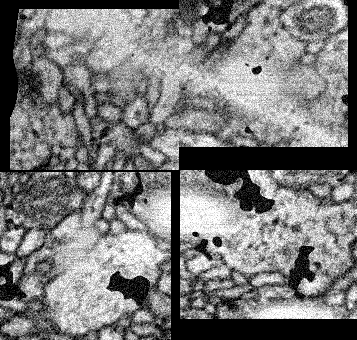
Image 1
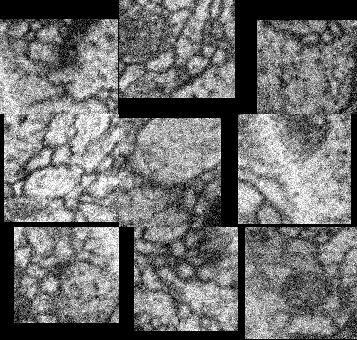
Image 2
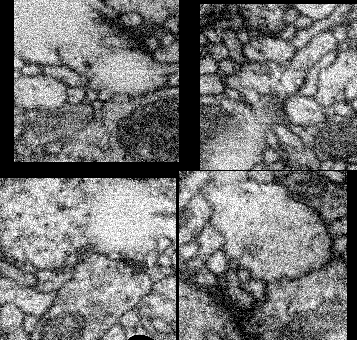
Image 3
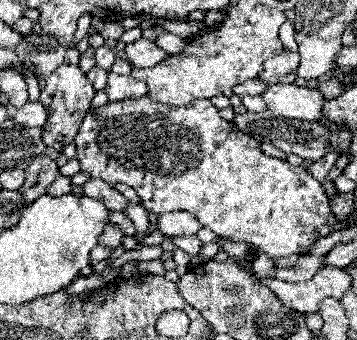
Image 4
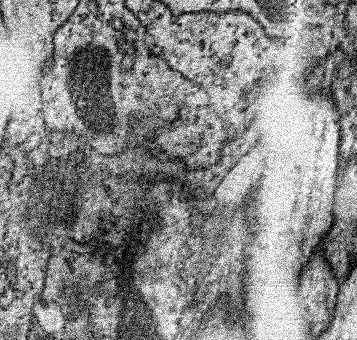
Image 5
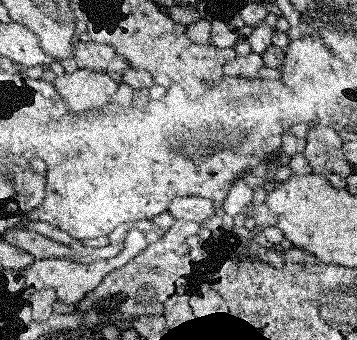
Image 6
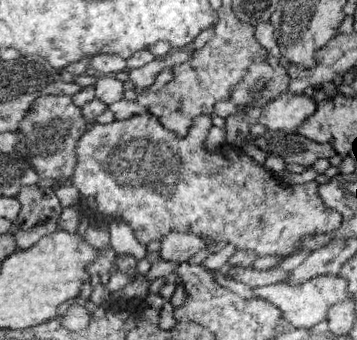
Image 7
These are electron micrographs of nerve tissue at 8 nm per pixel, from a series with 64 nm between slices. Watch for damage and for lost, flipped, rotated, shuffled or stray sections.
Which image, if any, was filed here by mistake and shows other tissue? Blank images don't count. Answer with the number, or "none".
5

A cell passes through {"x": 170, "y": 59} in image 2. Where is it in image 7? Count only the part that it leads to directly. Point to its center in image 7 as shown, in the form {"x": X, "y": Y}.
{"x": 6, "y": 207}

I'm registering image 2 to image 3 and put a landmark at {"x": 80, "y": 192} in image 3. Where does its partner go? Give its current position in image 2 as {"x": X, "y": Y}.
{"x": 266, "y": 63}

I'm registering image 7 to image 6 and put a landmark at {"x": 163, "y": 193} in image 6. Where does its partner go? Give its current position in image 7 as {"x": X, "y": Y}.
{"x": 202, "y": 234}

